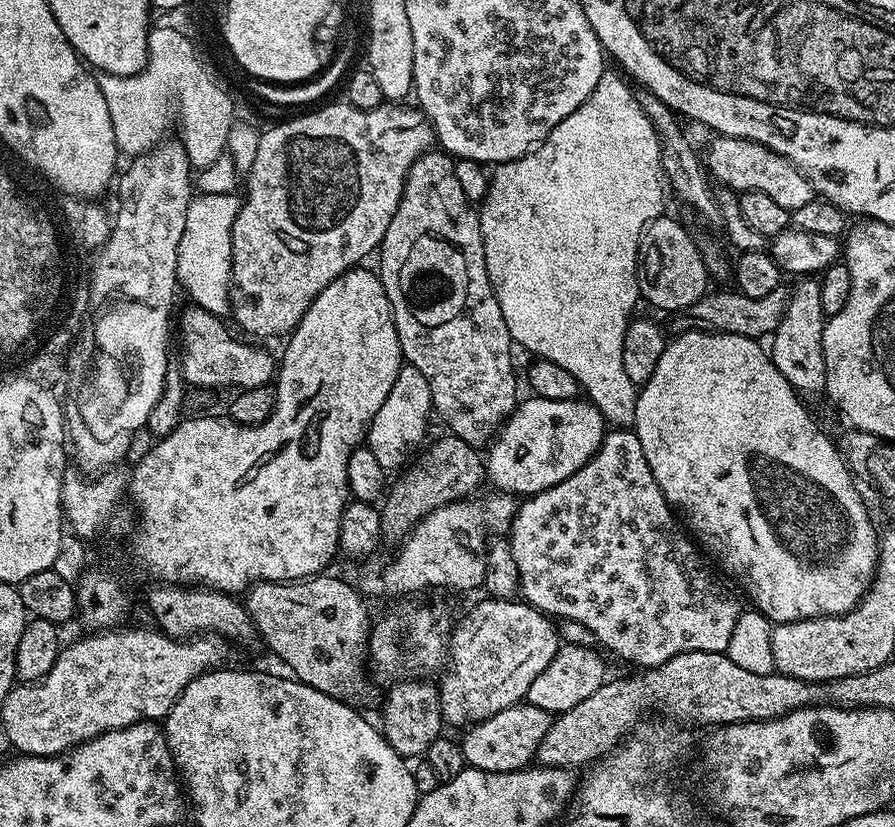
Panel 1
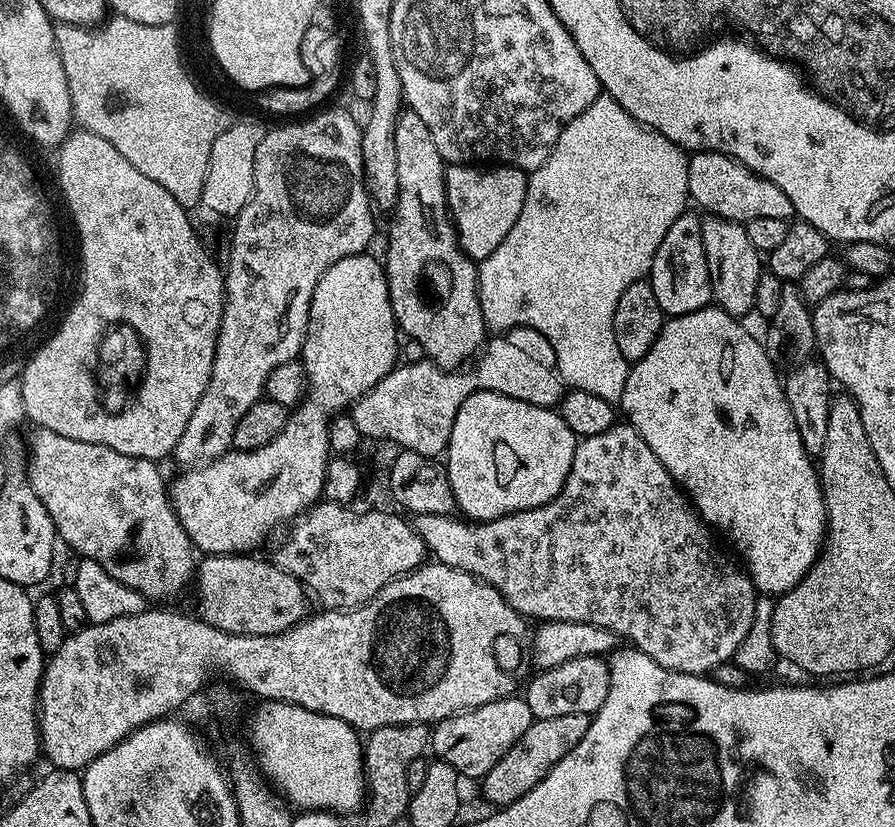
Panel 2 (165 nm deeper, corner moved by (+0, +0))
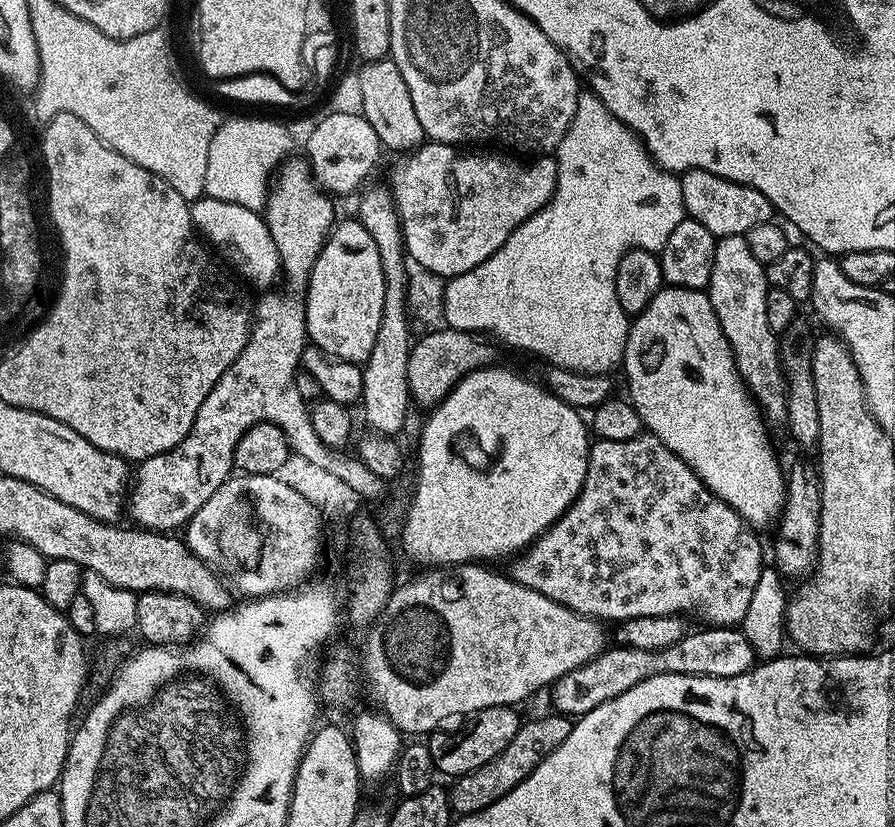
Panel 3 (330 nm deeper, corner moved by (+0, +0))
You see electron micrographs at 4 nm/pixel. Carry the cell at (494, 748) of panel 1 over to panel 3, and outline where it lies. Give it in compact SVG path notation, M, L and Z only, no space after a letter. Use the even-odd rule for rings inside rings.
M499 704L490 706L481 712L472 713L471 717L463 721L464 724L457 732L437 730L427 737L426 743L432 755L432 766L437 773L445 772L448 778L465 776L470 770L478 770L478 766L486 766L490 758L495 758L510 746L514 734L518 734L522 723L515 707Z

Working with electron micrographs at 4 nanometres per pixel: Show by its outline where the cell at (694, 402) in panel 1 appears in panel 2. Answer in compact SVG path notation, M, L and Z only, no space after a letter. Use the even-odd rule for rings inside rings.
M715 306L699 308L690 314L665 319L658 338L654 338L654 346L650 346L650 350L646 350L646 354L642 354L642 358L629 367L626 386L622 390L618 408L623 415L624 412L628 415L625 416L627 423L631 424L634 430L638 430L638 434L642 434L646 446L650 446L650 450L658 454L658 462L662 462L662 466L666 466L668 473L676 479L676 483L686 493L692 507L699 512L700 519L715 529L719 535L721 532L722 535L728 536L729 542L734 547L740 548L741 554L744 555L743 563L746 565L746 571L751 576L752 585L757 593L768 598L779 598L791 588L796 588L798 582L802 582L802 578L816 564L826 543L828 515L824 509L820 474L813 457L809 456L802 446L798 426L794 426L794 414L784 393L781 373L776 373L779 372L777 365L768 357L763 343L757 337L755 340L740 324L743 323L737 317Z

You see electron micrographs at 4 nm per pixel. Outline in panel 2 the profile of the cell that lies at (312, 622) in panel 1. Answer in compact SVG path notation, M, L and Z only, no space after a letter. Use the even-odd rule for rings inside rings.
M208 554L199 561L194 577L194 592L196 588L197 608L195 611L198 613L199 619L205 620L210 626L214 626L223 632L233 632L234 634L244 634L246 636L269 636L270 634L278 634L288 628L293 628L294 625L299 624L301 620L309 615L310 609L308 609L308 600L310 601L310 596L304 585L300 583L300 580L291 576L286 570L282 570L271 559L259 560L258 557L259 555L256 554L233 554L231 556L213 556Z

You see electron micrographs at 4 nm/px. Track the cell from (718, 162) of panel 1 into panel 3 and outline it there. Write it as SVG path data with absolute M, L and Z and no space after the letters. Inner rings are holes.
M690 170L680 176L682 202L687 219L702 222L714 237L743 236L754 226L769 223L774 209L770 198L745 184L730 182L706 170Z

